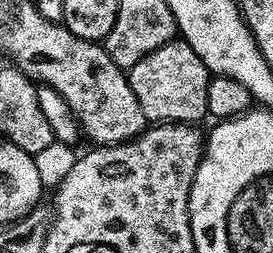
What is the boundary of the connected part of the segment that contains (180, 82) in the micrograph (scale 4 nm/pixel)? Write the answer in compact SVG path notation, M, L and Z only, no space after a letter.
M179 38L166 46L158 46L142 62L127 69L130 90L134 90L134 98L138 98L138 106L142 106L145 121L152 124L196 124L208 116L206 106L206 90L210 73L202 58L190 50L190 46Z

